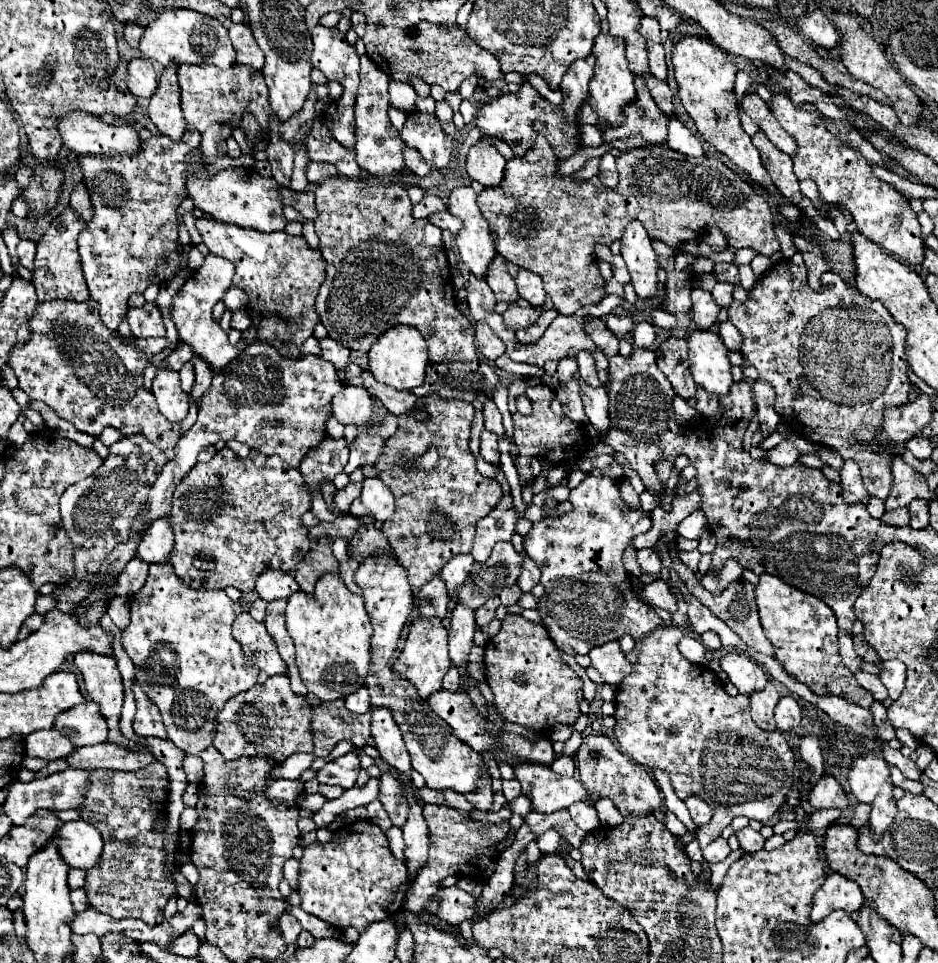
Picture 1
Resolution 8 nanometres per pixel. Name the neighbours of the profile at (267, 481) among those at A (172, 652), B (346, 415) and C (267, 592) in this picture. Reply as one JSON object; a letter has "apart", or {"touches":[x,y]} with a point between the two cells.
{"A":{"touches":[187,584]},"B":"apart","C":{"touches":[268,570]}}

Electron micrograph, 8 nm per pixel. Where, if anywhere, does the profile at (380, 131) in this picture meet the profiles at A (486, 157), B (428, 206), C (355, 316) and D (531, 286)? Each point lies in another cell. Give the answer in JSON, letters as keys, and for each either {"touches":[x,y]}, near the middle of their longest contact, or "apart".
{"A":"apart","B":"apart","C":{"touches":[384,177]},"D":"apart"}

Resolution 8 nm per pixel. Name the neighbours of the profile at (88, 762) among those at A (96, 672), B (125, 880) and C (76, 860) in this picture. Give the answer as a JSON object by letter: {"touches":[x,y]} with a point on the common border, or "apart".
{"A":{"touches":[124,746]},"B":{"touches":[124,770]},"C":"apart"}

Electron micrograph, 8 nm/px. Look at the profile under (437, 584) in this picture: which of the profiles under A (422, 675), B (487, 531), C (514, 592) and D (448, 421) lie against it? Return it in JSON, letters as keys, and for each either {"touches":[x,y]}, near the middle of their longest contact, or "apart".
{"A":{"touches":[431,616]},"B":"apart","C":"apart","D":{"touches":[428,582]}}

